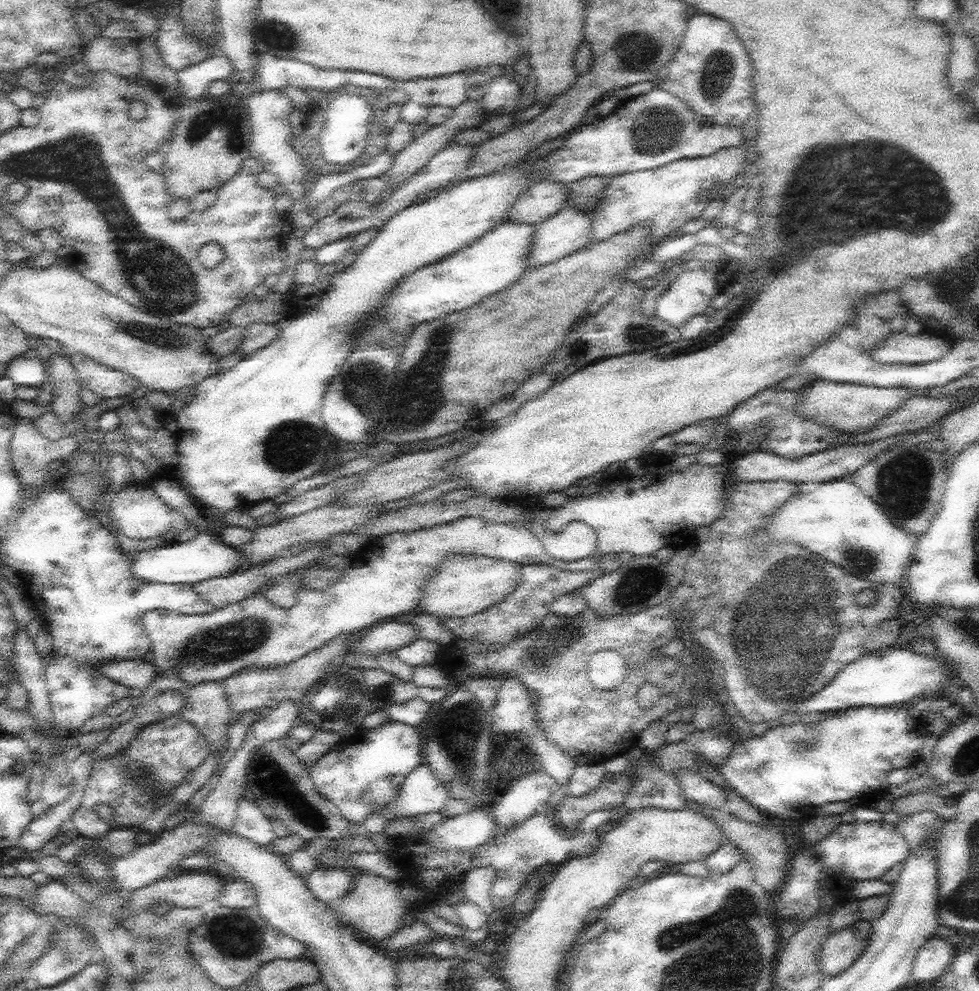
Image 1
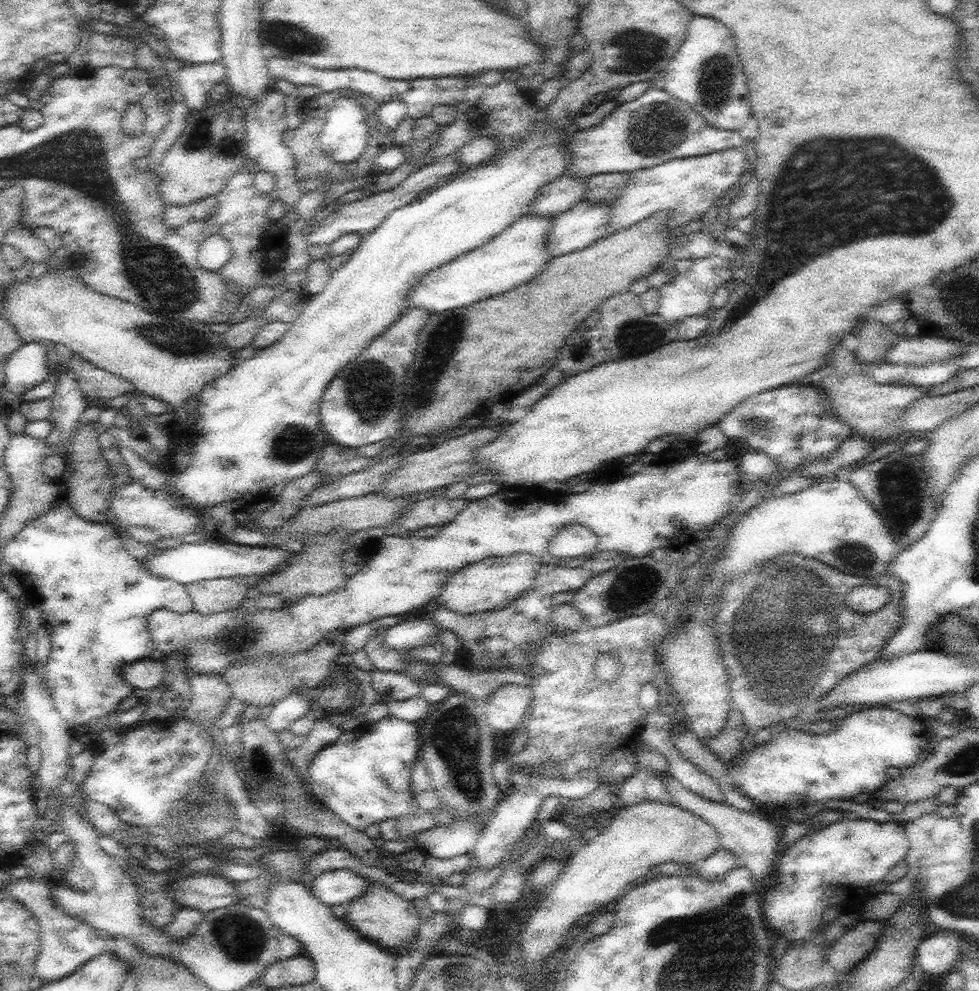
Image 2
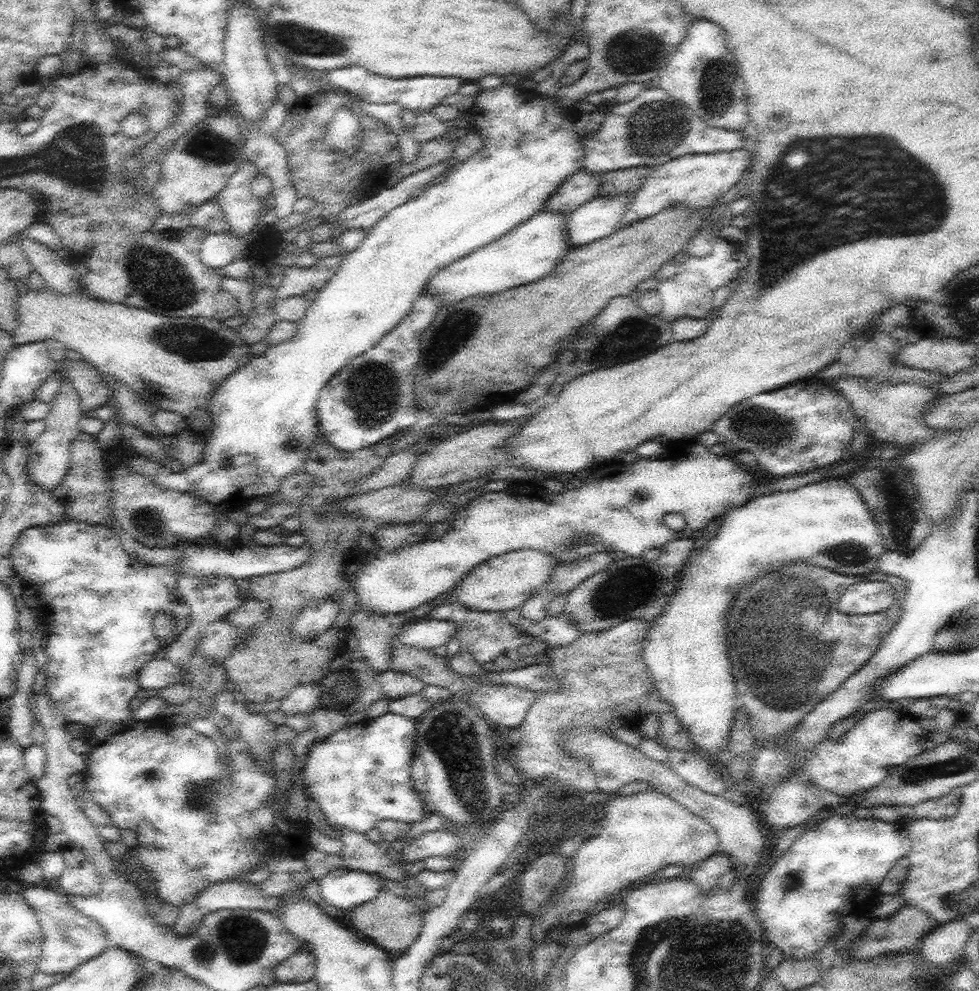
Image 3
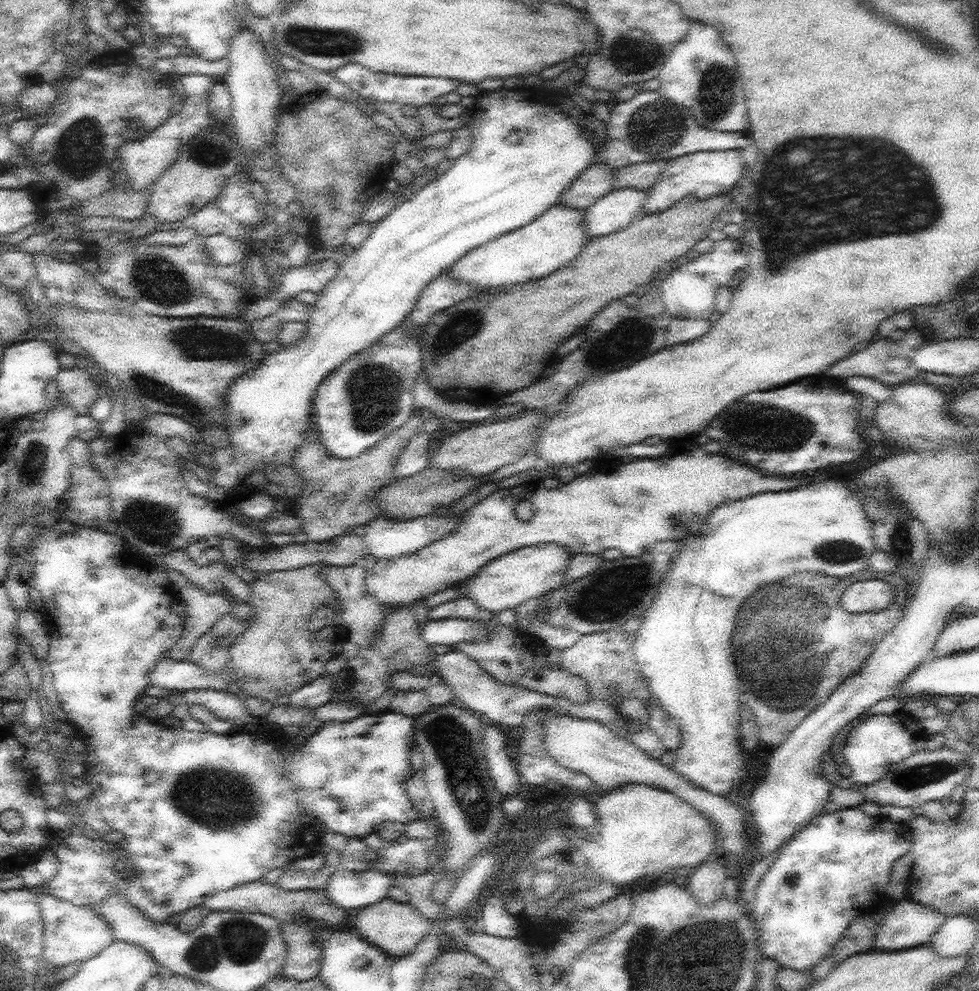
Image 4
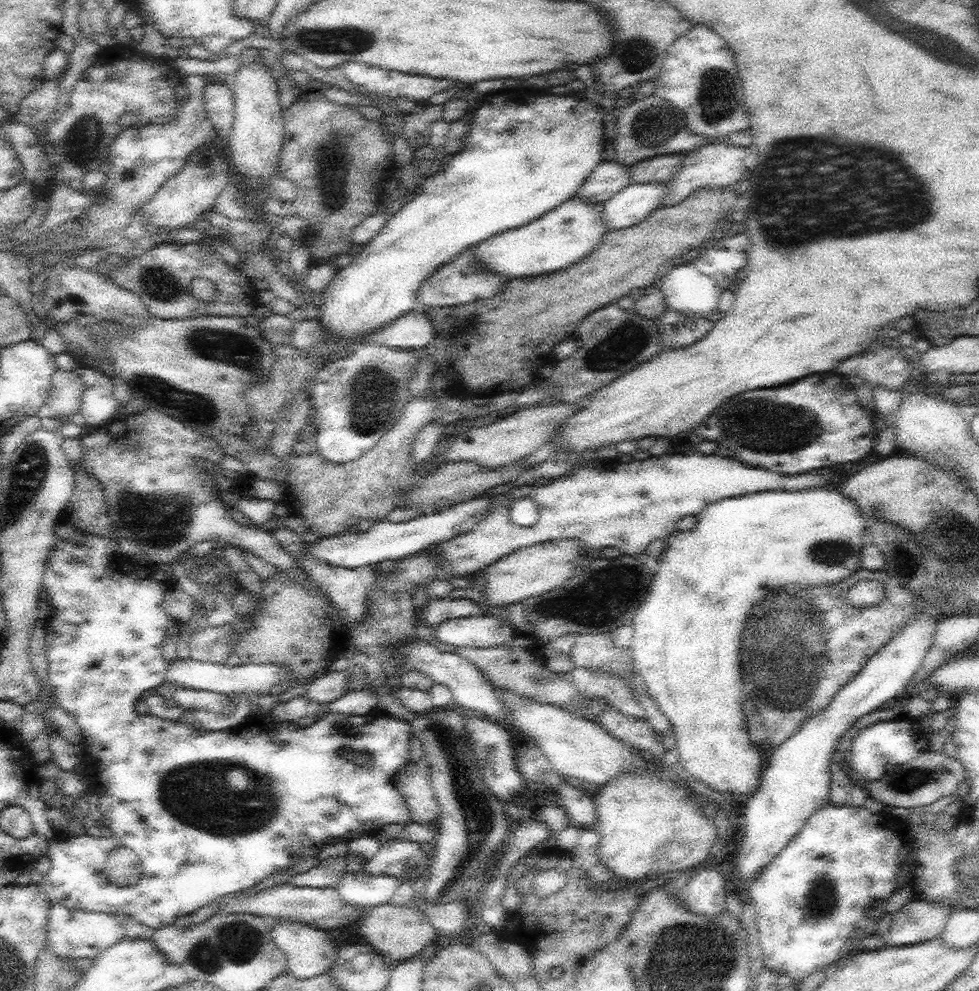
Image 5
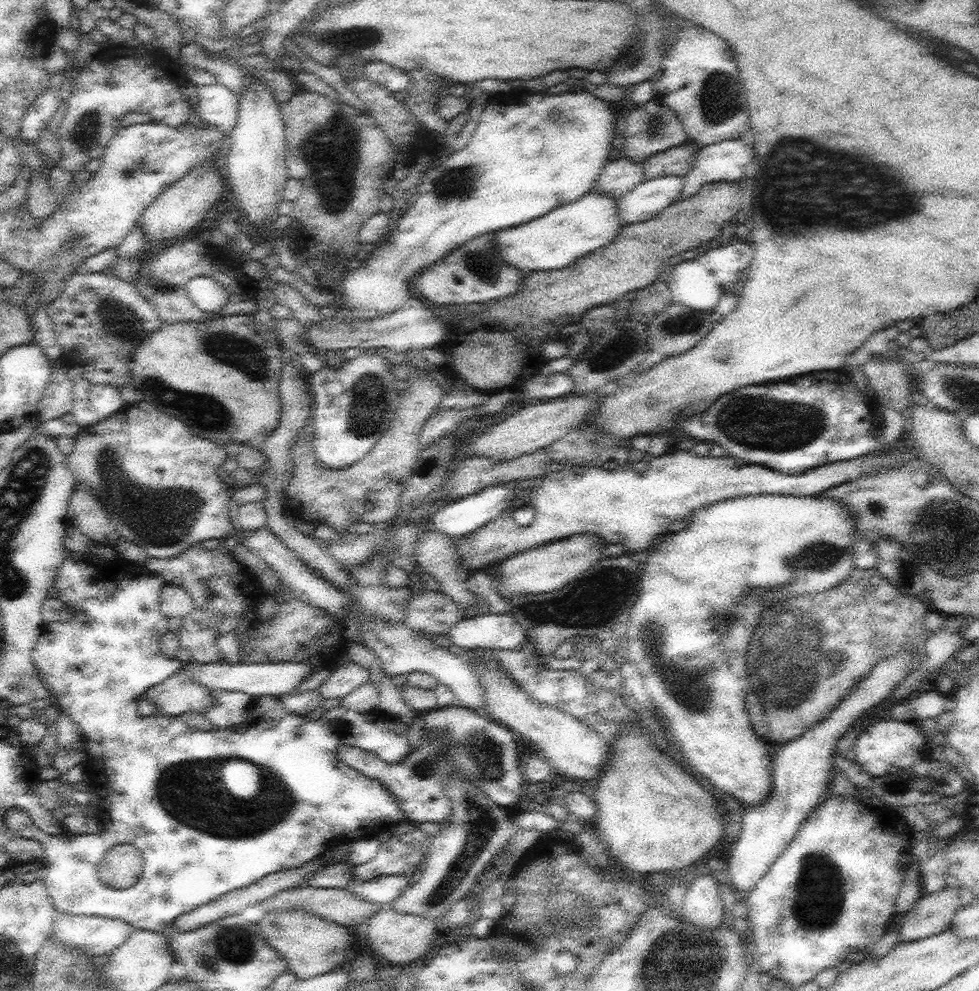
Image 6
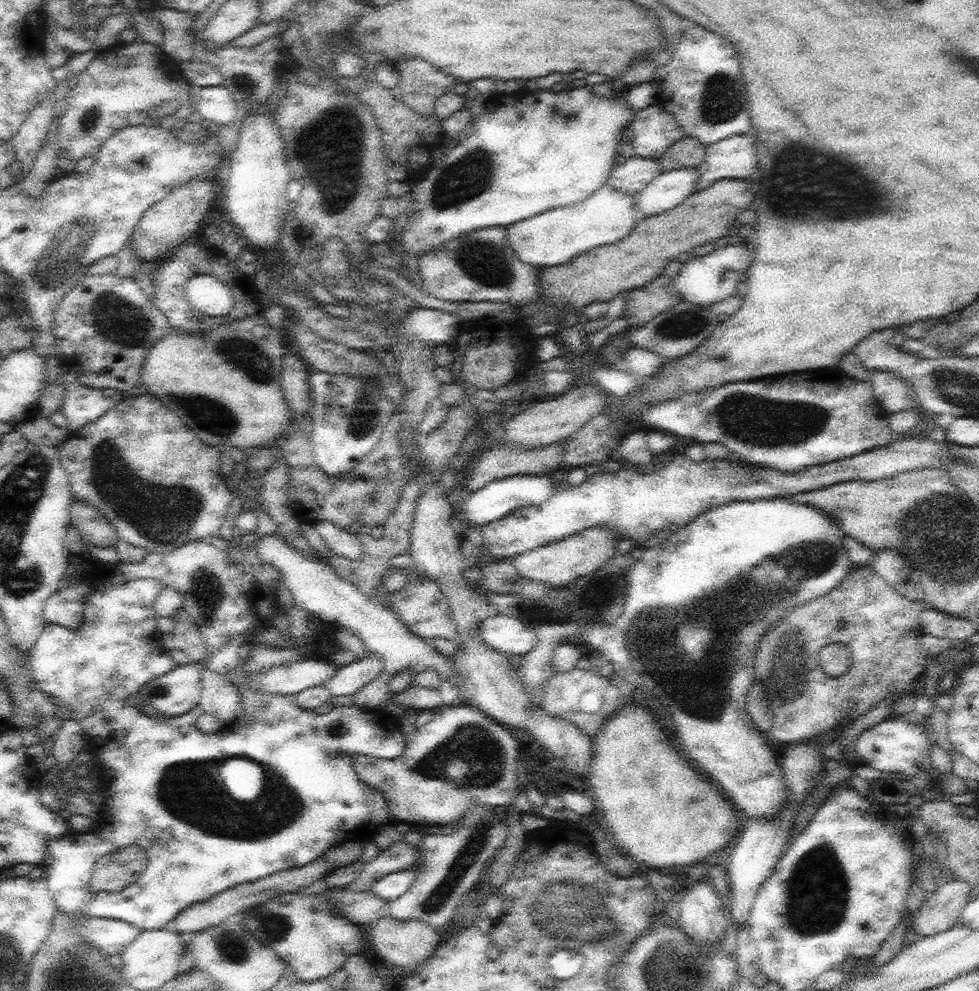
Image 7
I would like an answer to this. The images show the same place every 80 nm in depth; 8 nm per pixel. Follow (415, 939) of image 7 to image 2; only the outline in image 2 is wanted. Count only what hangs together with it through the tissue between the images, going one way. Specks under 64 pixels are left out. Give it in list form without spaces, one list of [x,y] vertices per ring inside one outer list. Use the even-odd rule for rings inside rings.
[[[371,882],[360,898],[346,906],[346,921],[363,937],[394,952],[406,950],[415,941],[422,920],[412,901],[402,898],[379,882]]]

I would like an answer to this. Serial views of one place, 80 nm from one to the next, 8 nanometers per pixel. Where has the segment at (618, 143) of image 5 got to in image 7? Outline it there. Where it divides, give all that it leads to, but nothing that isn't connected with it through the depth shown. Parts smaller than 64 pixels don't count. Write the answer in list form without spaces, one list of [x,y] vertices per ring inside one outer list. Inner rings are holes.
[[[656,101],[644,109],[634,111],[630,128],[634,132],[634,138],[631,139],[634,156],[642,158],[659,158],[670,146],[687,135],[678,119],[666,112]]]

